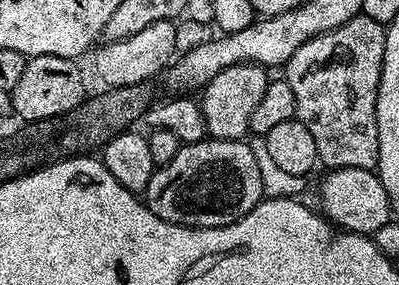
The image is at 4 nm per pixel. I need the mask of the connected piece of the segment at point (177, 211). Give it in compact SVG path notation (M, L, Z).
M201 138L185 143L169 164L157 167L146 189L150 211L188 228L225 228L265 199L264 176L257 153L244 140Z

